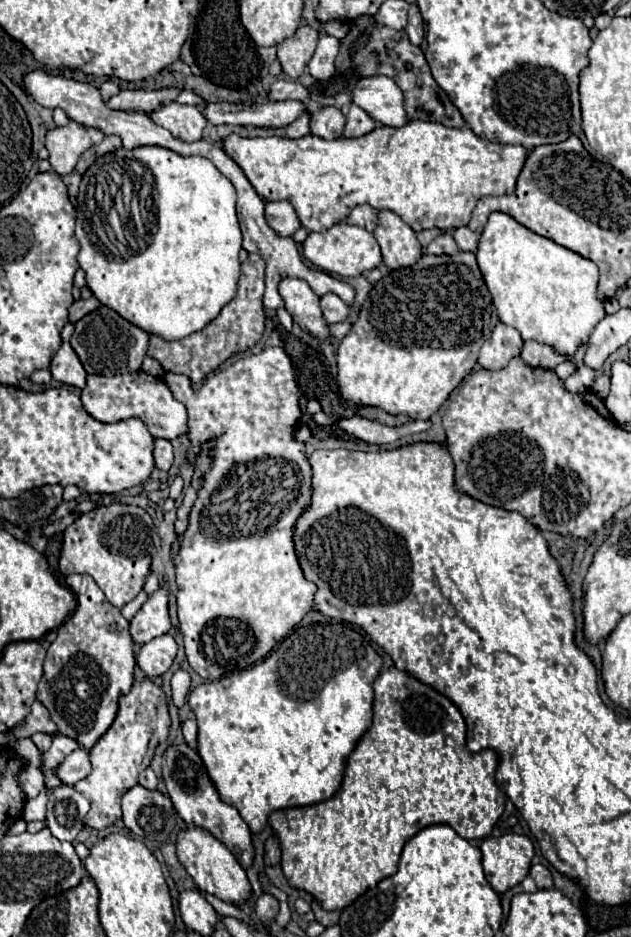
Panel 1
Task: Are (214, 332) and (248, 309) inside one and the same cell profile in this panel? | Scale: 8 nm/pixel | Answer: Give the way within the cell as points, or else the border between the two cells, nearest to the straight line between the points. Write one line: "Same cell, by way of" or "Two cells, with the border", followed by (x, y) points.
Same cell, by way of (234, 305)

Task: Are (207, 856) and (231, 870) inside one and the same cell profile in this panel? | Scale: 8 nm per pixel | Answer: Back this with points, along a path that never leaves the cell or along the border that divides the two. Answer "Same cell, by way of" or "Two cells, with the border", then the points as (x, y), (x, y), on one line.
Same cell, by way of (224, 856)

